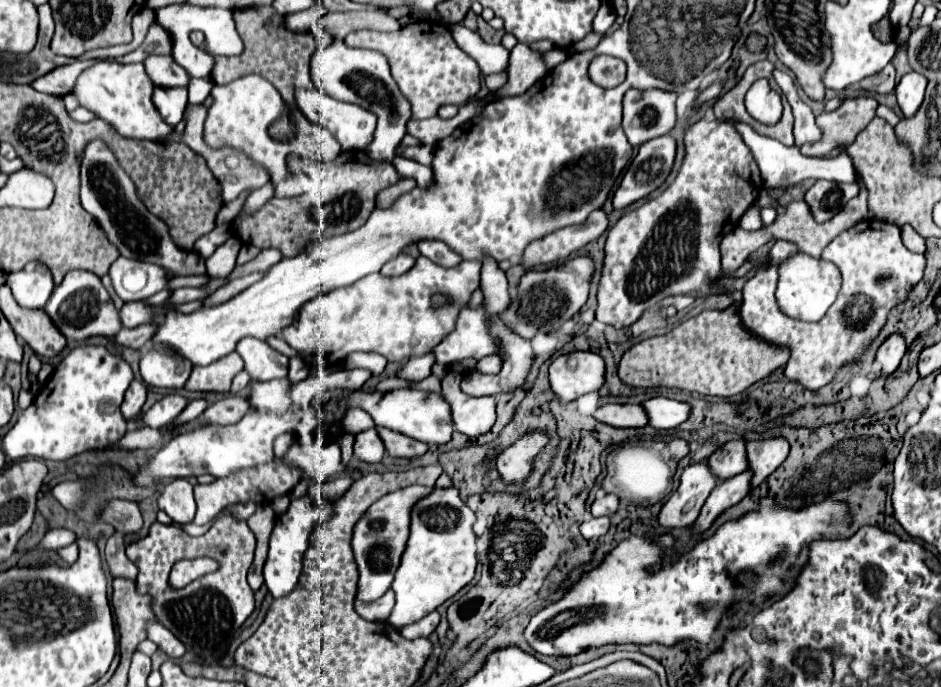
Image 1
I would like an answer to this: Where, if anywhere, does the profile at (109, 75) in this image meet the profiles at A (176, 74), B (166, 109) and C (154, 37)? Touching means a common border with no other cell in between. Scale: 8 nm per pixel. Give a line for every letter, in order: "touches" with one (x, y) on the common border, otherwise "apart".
A: touches (148, 75)
B: touches (158, 111)
C: touches (127, 62)

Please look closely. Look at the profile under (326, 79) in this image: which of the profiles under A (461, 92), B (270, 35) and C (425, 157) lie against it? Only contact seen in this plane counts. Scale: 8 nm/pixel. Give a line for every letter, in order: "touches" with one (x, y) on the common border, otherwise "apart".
A: touches (389, 71)
B: touches (310, 62)
C: touches (395, 148)

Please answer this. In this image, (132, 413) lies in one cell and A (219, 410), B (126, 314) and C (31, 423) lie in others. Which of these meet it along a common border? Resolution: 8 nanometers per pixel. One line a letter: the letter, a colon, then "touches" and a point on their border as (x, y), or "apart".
A: apart
B: apart
C: touches (121, 404)

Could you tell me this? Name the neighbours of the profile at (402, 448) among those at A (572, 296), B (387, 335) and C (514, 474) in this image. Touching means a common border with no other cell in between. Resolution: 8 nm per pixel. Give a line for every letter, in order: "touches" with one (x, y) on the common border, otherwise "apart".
A: apart
B: apart
C: apart

